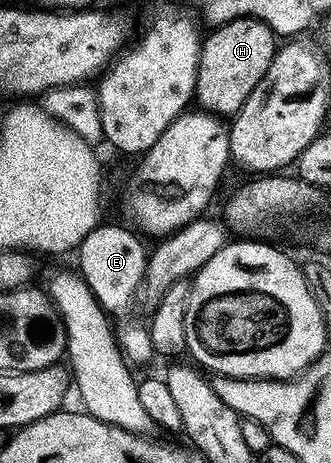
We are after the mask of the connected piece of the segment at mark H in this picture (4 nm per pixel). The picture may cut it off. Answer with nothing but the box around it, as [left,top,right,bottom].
[195,16,279,118]

